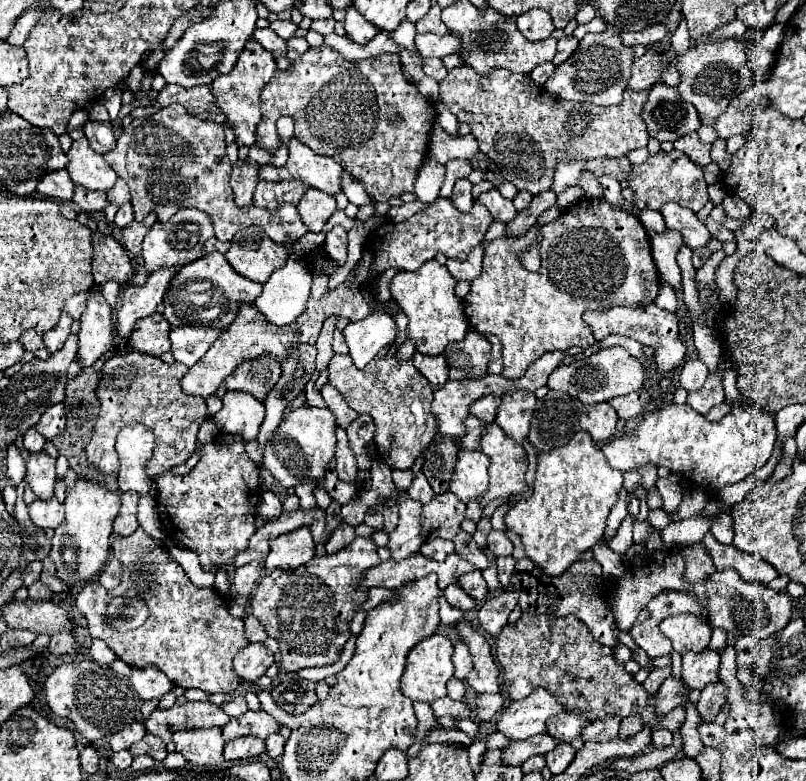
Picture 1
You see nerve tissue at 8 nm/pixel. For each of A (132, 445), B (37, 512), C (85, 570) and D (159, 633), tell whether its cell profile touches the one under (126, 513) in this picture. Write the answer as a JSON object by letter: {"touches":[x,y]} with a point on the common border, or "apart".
{"A":{"touches":[134,491]},"B":"apart","C":{"touches":[117,514]},"D":{"touches":[126,535]}}

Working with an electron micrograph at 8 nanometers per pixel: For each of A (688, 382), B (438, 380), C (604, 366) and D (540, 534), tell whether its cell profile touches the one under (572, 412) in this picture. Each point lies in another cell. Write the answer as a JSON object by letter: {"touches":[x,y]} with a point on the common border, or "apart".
{"A":"apart","B":"apart","C":{"touches":[578,399]},"D":{"touches":[571,438]}}

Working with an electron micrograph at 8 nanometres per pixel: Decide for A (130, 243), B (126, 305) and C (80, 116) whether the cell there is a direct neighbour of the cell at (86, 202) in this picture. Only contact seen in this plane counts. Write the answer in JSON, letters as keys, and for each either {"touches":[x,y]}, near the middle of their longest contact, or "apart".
{"A":"apart","B":"apart","C":"apart"}

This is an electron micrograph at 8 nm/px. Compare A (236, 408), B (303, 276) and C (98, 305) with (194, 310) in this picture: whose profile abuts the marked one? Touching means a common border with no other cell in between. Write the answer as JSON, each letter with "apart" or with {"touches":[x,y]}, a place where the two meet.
{"A":"apart","B":{"touches":[259,294]},"C":"apart"}

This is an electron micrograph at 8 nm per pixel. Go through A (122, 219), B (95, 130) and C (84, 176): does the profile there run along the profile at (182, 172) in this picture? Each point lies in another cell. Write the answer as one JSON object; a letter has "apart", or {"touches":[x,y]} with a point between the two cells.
{"A":{"touches":[132,210]},"B":{"touches":[114,147]},"C":{"touches":[110,165]}}

